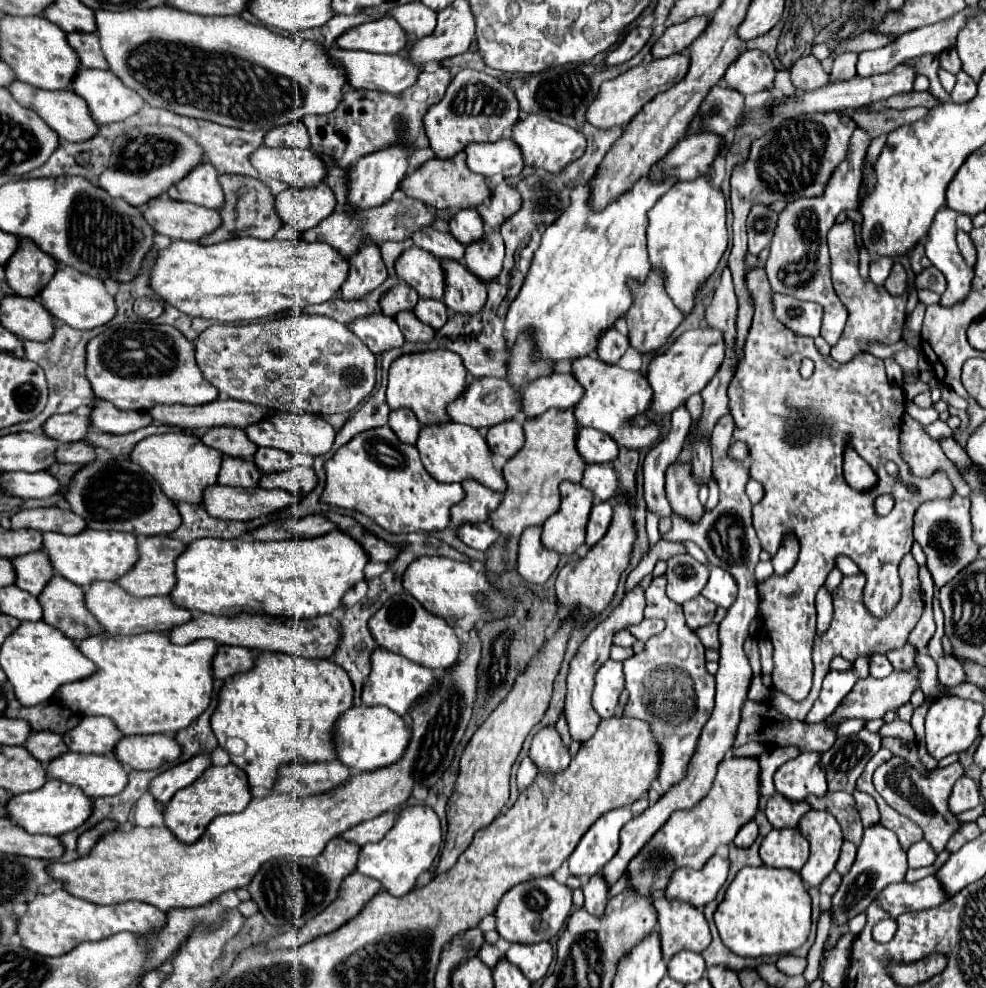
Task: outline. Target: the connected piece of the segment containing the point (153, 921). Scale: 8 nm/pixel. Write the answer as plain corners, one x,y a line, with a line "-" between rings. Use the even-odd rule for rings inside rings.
54,890
52,894
44,896
38,894
32,902
28,902
28,910
24,916
18,918
18,934
22,938
22,946
42,954
42,956
60,956
70,952
84,940
102,940
116,932
146,932
152,926
164,924
164,912
150,904
142,902
122,902
100,906
86,900
78,900
70,896
66,890

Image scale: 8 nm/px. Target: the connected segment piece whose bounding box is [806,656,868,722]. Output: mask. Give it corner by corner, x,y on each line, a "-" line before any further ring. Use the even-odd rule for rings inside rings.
860,656
854,662
854,666
850,670
846,670
846,672
830,670
826,674
826,678
824,678
818,700
814,702
812,710
808,712
806,722
822,722
822,720
826,720
834,712
834,708
842,702
842,698
854,688
854,684
860,678
868,676
868,666
866,664
868,664
866,656

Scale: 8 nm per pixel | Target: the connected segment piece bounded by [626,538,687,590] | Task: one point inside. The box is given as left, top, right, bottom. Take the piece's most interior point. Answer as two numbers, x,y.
662,550

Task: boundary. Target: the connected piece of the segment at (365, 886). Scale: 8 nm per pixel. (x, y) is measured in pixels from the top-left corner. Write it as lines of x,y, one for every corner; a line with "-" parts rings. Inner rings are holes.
358,870
352,872
352,874
348,874
348,878
344,878
344,882
340,884
340,894
336,896
336,902
332,902
332,906
328,906
328,908
326,908
322,914
318,914
316,918
308,920
302,928
296,928
296,930
290,930
290,932
286,932
286,934
280,934
280,936
272,938
272,940
268,942
268,948
298,948
298,946
302,946
302,944
306,944
306,942
310,942
310,940
314,940
314,938
318,938
318,936
324,936
324,934
336,930
336,928
340,928
340,926
346,924
350,918
354,918
354,916
364,908
364,904
366,904
380,888
382,888
380,882
376,882
374,878
368,878
368,876
360,874

